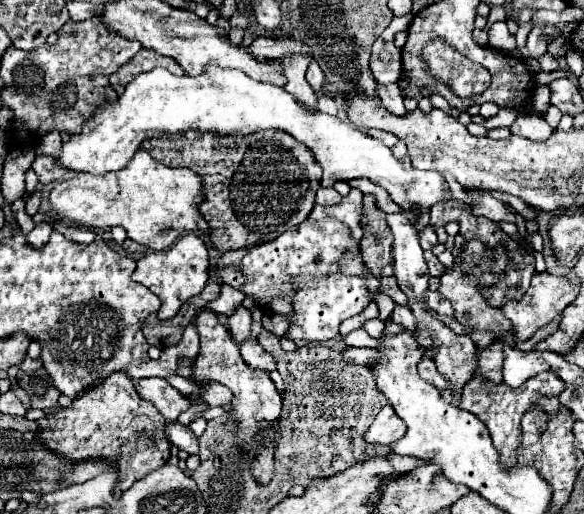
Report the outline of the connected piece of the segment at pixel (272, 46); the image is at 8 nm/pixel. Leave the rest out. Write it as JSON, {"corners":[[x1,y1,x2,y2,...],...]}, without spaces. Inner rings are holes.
{"corners":[[255,38,249,46,249,54,253,54,259,60,267,60,267,58,279,58,285,54,293,54,293,52,307,52,311,54,309,46,303,46,301,42,277,42,273,38]]}

